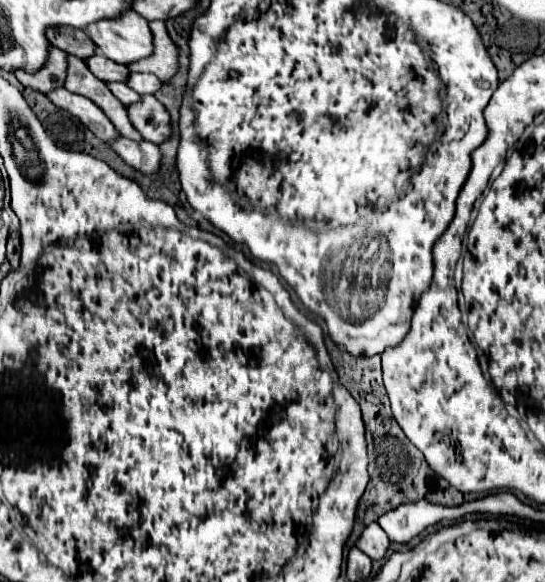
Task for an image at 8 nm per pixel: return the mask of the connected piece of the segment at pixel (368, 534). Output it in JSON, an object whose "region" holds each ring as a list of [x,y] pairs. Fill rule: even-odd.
{"region":[[[372,521],[370,525],[366,525],[366,529],[362,531],[360,539],[356,541],[356,547],[360,551],[364,551],[370,559],[384,557],[388,545],[390,545],[390,539],[388,539],[388,535],[384,533],[384,529],[376,521]]]}

